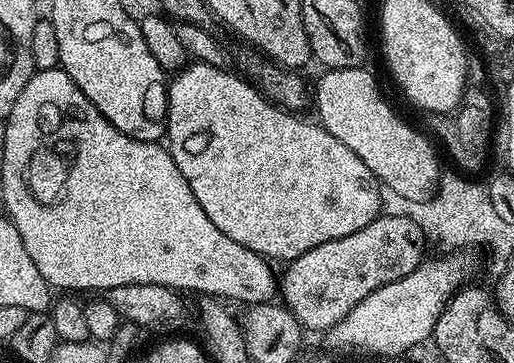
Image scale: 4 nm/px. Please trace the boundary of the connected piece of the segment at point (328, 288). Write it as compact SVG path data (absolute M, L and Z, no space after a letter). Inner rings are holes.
M383 214L365 224L361 232L317 244L317 248L300 258L290 259L286 263L287 271L281 274L282 305L308 331L327 332L375 289L401 280L422 264L425 259L423 244L423 232L413 220Z

